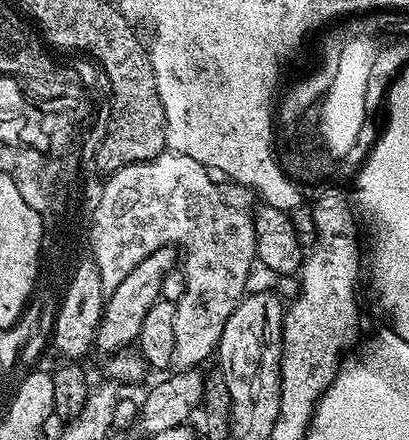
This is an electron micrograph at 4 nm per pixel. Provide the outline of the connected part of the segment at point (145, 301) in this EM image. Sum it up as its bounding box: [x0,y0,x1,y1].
[94,246,177,354]

